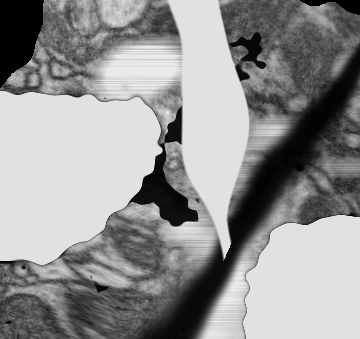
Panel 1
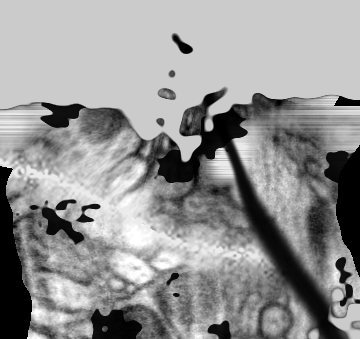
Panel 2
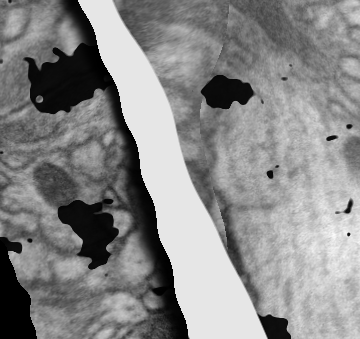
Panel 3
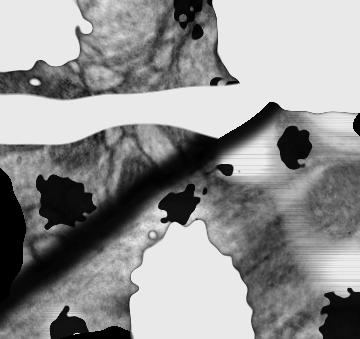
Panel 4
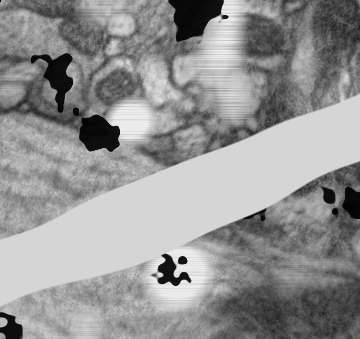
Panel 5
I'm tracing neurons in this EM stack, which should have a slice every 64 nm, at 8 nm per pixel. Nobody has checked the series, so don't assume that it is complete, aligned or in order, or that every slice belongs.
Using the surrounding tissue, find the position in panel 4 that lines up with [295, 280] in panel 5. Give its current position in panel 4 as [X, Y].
[299, 190]

